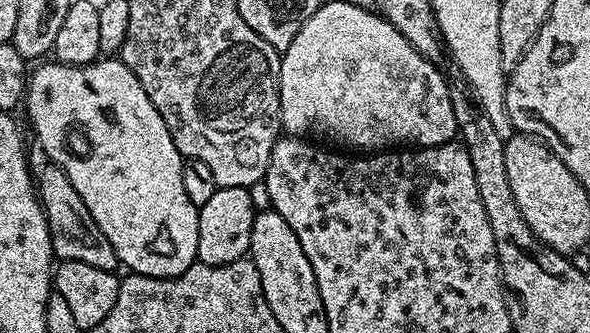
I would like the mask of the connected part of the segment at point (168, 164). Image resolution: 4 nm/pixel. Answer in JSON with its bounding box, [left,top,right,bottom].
[22,59,200,277]

